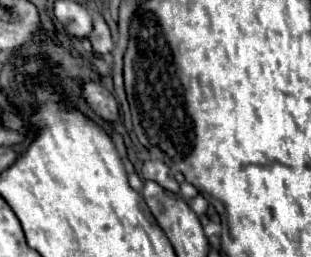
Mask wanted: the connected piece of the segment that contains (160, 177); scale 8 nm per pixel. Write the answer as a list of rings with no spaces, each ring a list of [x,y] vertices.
[[[144,161],[144,165],[142,165],[142,177],[150,179],[150,181],[156,181],[158,185],[162,185],[164,189],[168,189],[172,193],[178,193],[178,183],[170,175],[168,165],[162,163],[162,161]]]

